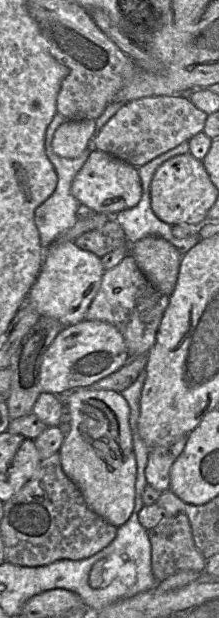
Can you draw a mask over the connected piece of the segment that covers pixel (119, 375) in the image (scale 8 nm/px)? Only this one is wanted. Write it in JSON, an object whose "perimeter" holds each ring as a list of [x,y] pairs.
{"perimeter":[[[147,354],[131,355],[119,370],[100,379],[90,387],[82,388],[112,390],[120,393],[136,381],[140,372],[145,369],[147,362]]]}

